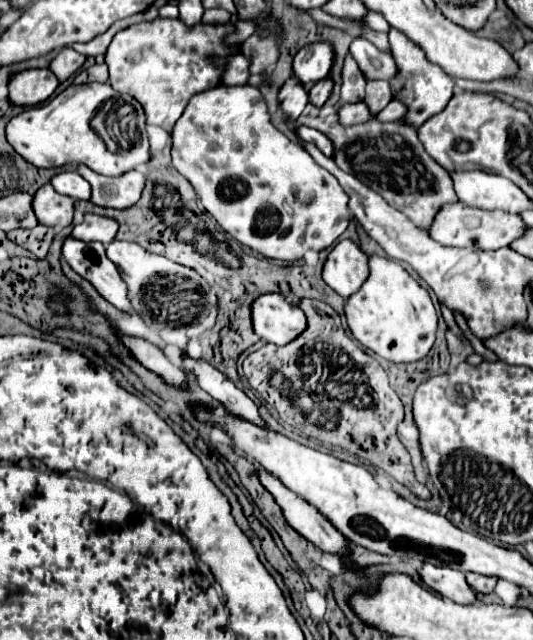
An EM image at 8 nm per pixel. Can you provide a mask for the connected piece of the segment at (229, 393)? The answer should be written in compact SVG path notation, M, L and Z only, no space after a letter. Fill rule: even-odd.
M181 351L179 357L181 357L181 367L185 371L193 373L197 385L203 391L207 391L215 401L219 401L229 415L249 421L253 425L259 425L261 429L267 427L267 423L261 419L261 415L257 411L257 405L225 373L221 373L219 369L215 369L201 357L197 357L197 359L189 357L187 351Z

